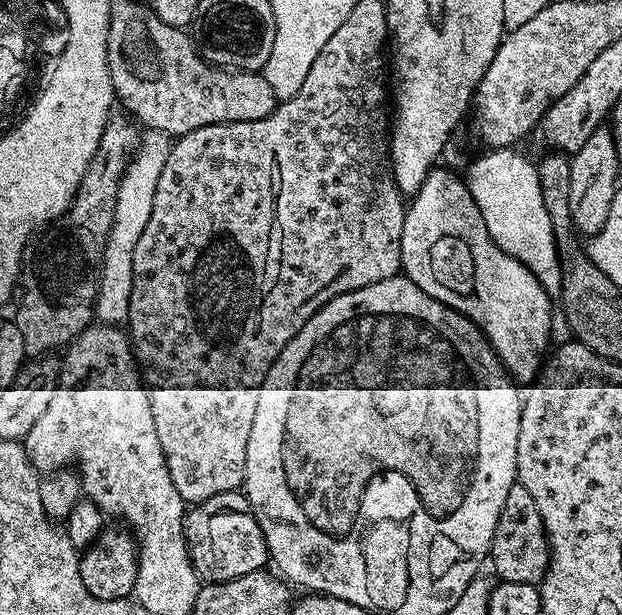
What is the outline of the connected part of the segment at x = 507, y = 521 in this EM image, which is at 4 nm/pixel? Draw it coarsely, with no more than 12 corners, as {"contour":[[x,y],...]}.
{"contour":[[508,488],[489,561],[503,582],[541,583],[550,541],[528,488]]}

